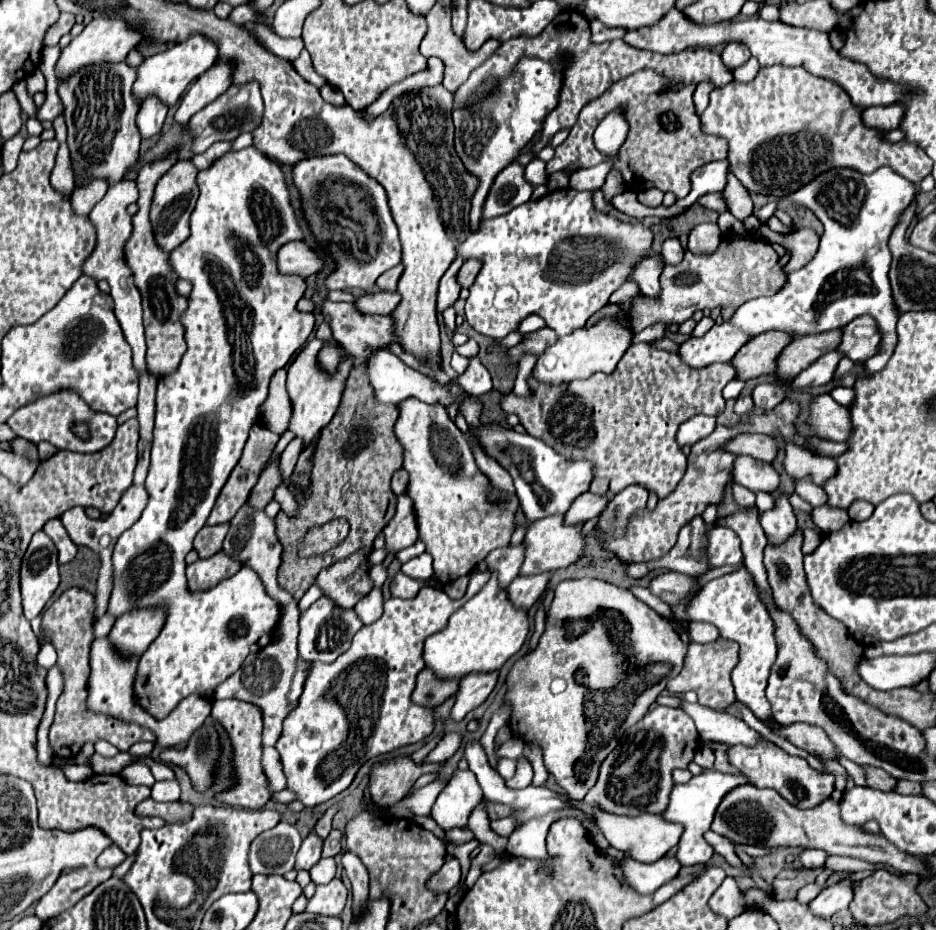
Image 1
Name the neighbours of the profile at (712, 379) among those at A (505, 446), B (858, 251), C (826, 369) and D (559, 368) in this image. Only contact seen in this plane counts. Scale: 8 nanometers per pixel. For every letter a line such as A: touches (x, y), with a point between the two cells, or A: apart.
A: touches (562, 452)
B: touches (699, 367)
C: apart
D: touches (582, 378)

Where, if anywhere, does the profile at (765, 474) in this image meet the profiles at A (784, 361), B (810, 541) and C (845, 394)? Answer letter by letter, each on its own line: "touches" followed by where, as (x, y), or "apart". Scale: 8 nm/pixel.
A: apart
B: apart
C: apart

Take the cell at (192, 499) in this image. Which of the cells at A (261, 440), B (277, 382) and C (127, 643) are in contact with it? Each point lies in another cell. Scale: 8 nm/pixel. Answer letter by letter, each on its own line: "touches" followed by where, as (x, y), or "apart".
A: touches (231, 472)
B: touches (268, 393)
C: touches (148, 607)

